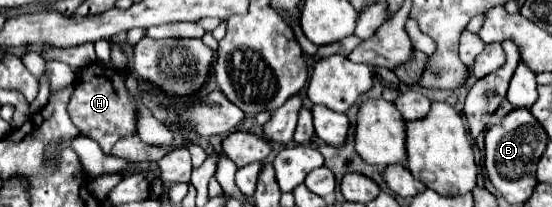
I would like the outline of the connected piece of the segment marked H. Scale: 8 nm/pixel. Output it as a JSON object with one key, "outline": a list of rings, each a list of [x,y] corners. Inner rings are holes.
{"outline":[[[91,63],[77,73],[67,113],[77,129],[85,129],[83,133],[91,135],[106,155],[119,139],[137,133],[137,103],[125,85],[125,75],[109,71],[101,63]],[[125,109],[135,109],[135,113]]]}

